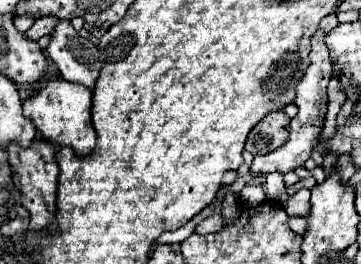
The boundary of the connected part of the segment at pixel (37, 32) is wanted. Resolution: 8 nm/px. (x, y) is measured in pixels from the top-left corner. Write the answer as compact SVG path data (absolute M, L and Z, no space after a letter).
M44 16L44 18L40 18L40 20L36 20L32 24L32 28L26 32L26 36L32 38L32 40L40 40L42 36L52 34L52 30L56 28L56 24L58 24L56 16Z

